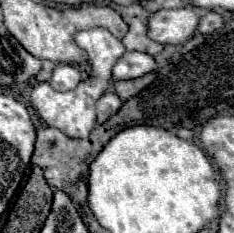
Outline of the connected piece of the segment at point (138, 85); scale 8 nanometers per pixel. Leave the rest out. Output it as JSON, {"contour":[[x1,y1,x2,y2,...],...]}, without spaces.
{"contour":[[150,72,150,74,144,74,144,76,140,76,140,78,134,78,134,80,114,82,114,92,118,94,120,100,128,100,128,98,132,98,134,94,142,92,154,78,156,78,154,72]]}

